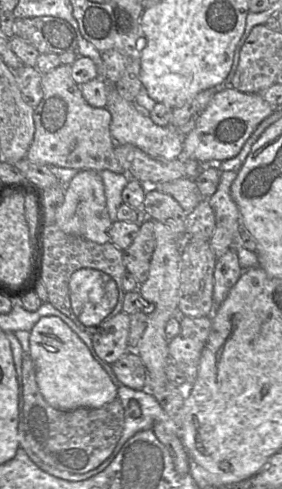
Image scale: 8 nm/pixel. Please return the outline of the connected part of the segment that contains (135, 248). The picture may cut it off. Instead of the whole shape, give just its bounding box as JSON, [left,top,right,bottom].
[123,219,155,284]

